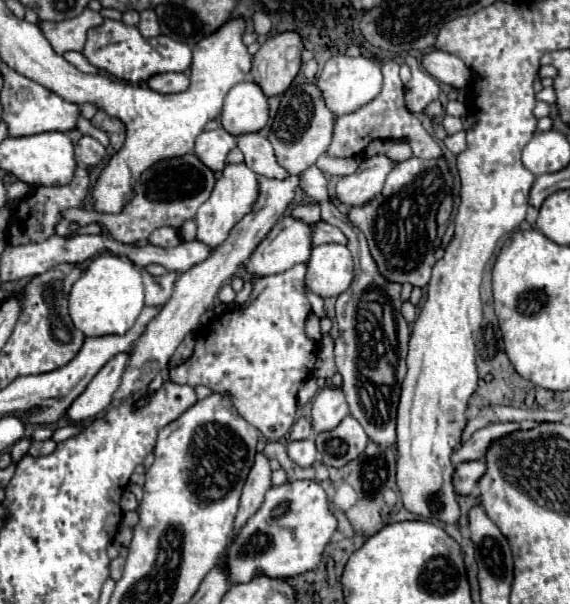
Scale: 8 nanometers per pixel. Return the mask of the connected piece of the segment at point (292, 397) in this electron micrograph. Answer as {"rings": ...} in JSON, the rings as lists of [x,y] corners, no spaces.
{"rings":[[[307,265],[257,277],[247,305],[227,311],[205,325],[195,339],[193,355],[169,371],[169,381],[191,387],[207,385],[213,393],[229,395],[239,415],[269,441],[287,435],[295,423],[297,389],[313,373],[317,343],[305,335],[311,305],[305,297]]]}

